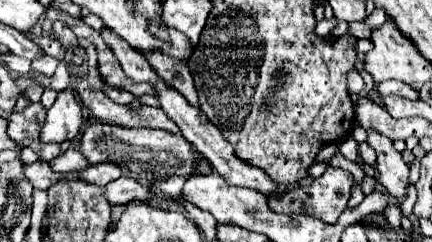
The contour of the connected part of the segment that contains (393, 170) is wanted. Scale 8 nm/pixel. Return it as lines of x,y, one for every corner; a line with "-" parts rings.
367,132
367,142
377,150
377,174
379,184
383,192
387,192
395,202
403,202
407,196
409,182
409,166
403,162
401,154
393,148
393,142
389,142
379,132

